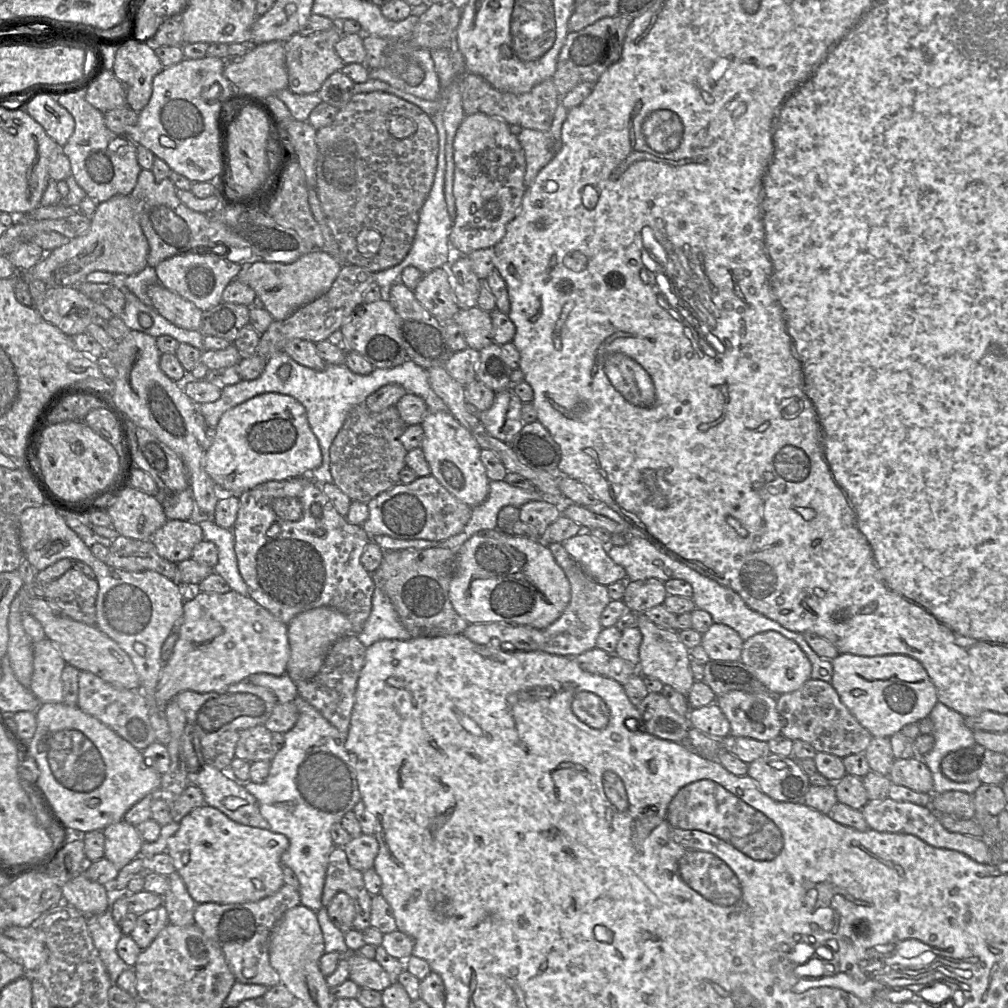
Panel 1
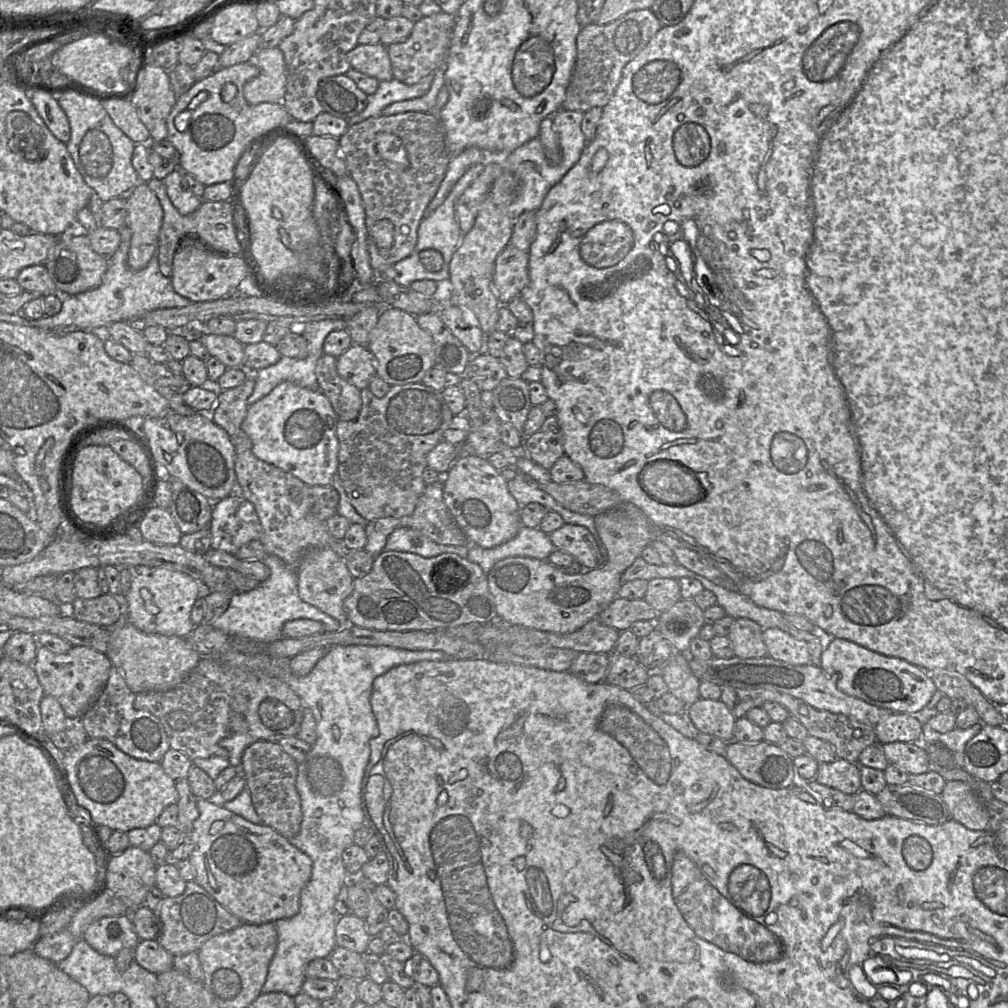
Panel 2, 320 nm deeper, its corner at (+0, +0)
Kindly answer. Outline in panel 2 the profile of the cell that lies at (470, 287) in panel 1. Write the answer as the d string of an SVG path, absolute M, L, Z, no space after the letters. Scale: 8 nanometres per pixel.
M508 244L497 256L493 286L501 304L507 305L529 282L529 251Z

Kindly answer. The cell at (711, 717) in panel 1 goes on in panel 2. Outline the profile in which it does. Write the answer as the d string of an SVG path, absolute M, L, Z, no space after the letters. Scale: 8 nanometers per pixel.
M699 698L688 706L687 713L701 733L714 735L726 743L734 740L736 717L721 700Z

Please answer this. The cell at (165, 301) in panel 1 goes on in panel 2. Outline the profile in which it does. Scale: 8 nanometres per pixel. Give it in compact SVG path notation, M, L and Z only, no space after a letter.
M204 334L200 342L227 368L244 368L244 346L234 336Z

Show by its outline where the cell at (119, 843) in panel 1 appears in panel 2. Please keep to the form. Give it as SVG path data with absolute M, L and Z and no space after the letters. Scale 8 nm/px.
M130 846L119 854L114 854L107 873L109 892L122 899L132 910L144 906L148 892L156 887L157 865L146 852L140 848Z

